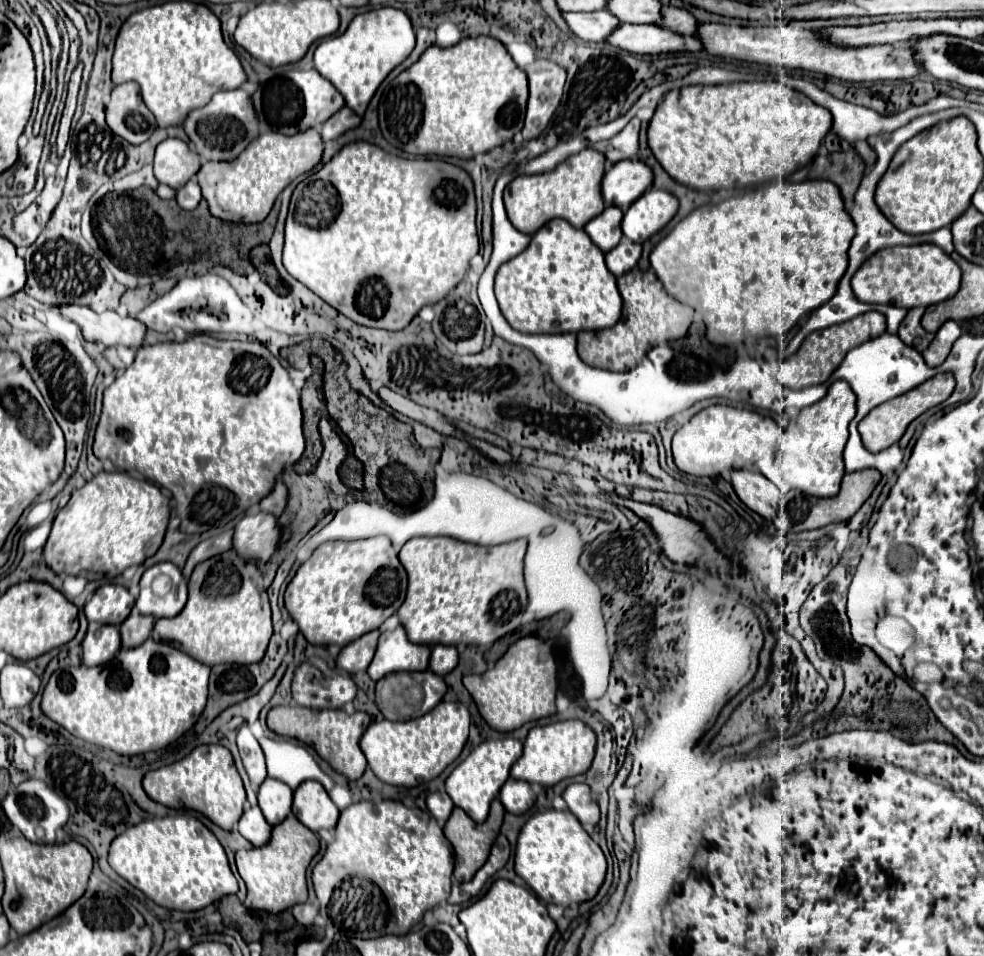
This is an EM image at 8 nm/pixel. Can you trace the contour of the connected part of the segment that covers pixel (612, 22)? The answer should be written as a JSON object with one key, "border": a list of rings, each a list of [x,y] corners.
{"border":[[[609,10],[599,12],[565,12],[563,14],[569,28],[583,40],[607,42],[607,38],[621,26],[621,20]]]}

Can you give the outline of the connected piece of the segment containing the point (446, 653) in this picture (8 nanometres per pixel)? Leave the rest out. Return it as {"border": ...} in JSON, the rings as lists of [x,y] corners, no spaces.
{"border":[[[437,644],[437,646],[433,646],[433,652],[431,652],[429,670],[439,676],[445,676],[457,666],[457,662],[459,662],[459,654],[457,654],[455,646]]]}

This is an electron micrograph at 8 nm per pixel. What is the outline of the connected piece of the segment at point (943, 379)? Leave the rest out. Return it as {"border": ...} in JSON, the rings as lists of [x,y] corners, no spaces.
{"border":[[[941,372],[933,378],[929,378],[927,382],[919,384],[917,388],[913,388],[911,392],[903,394],[903,396],[897,396],[893,400],[887,400],[885,404],[879,404],[877,408],[873,408],[861,422],[859,422],[859,434],[863,438],[863,446],[869,450],[869,452],[881,452],[885,450],[887,446],[895,444],[907,430],[907,426],[917,418],[921,416],[925,410],[941,404],[943,400],[947,400],[951,396],[955,388],[955,378],[951,372]]]}

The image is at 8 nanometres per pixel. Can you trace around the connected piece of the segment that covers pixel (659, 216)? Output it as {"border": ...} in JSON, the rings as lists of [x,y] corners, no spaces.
{"border":[[[649,188],[625,212],[621,224],[623,234],[633,242],[643,244],[649,236],[659,232],[675,216],[677,208],[679,202],[673,194]]]}

